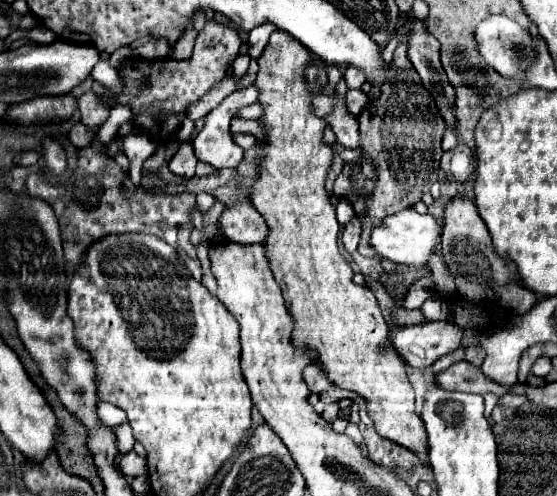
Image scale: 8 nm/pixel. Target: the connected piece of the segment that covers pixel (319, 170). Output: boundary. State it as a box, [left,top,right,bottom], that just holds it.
[249,30,429,466]

